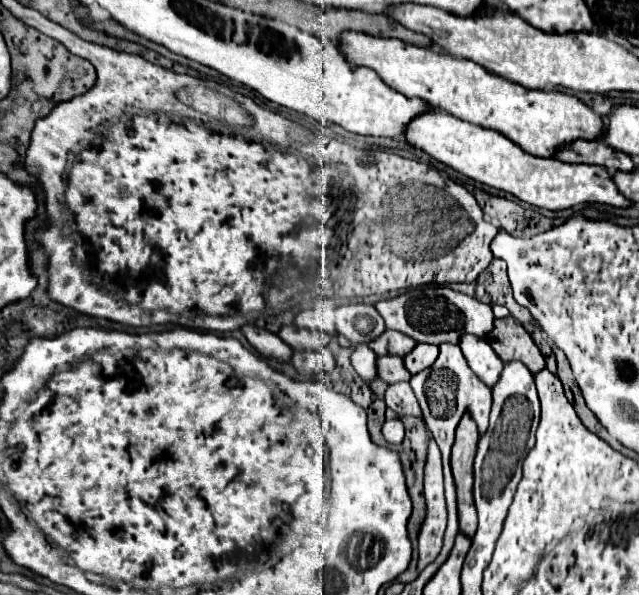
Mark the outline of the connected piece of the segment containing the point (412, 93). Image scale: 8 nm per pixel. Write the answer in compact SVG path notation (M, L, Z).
M344 32L342 50L346 52L346 60L350 60L350 64L362 64L366 68L372 68L374 72L382 76L382 80L388 86L394 86L398 92L406 94L408 98L422 98L430 102L434 108L440 108L460 120L502 132L504 136L514 140L514 144L522 146L528 154L540 156L540 158L554 158L560 146L572 144L576 140L600 140L606 132L602 116L596 114L592 108L588 108L584 102L580 102L576 96L554 92L554 90L528 90L516 82L508 82L502 76L490 74L476 62L454 58L450 54L444 54L432 48L418 48L398 38L376 38L362 32Z

